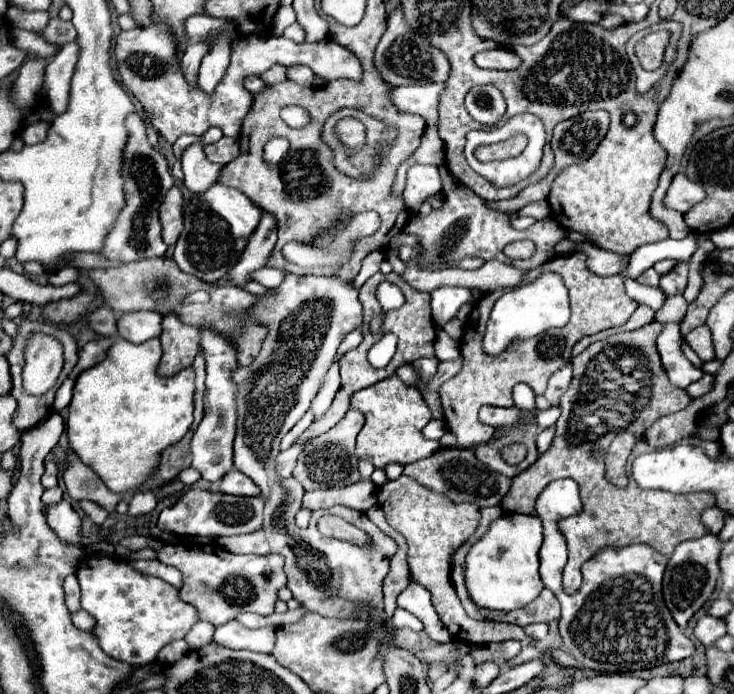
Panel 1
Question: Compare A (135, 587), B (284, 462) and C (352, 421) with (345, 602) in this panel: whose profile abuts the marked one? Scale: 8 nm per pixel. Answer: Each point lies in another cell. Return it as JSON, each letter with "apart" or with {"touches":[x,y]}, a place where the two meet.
{"A":"apart","B":{"touches":[276,471]},"C":{"touches":[299,482]}}

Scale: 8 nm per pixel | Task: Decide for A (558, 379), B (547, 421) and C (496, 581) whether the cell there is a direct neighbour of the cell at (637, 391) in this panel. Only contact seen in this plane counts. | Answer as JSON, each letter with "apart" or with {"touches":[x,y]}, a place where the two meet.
{"A":{"touches":[568,385]},"B":{"touches":[558,417]},"C":{"touches":[520,513]}}

